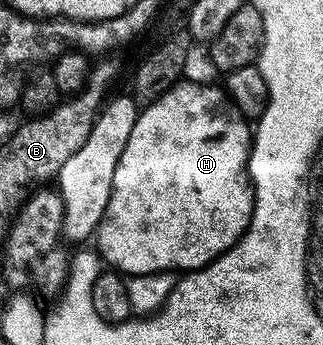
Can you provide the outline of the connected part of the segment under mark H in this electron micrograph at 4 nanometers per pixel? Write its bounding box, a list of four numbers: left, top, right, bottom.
[96,79,255,277]

